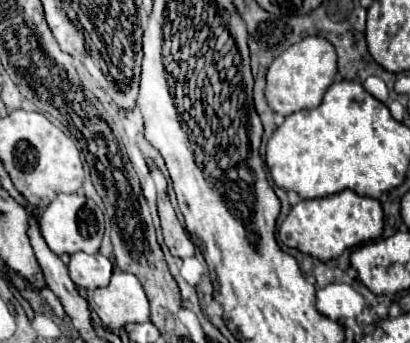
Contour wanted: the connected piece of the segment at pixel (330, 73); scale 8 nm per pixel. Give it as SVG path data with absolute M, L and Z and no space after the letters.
M305 37L303 41L291 45L283 55L279 55L269 71L267 71L267 89L265 97L269 107L275 113L291 115L301 109L317 107L329 89L329 85L335 81L337 75L337 53L335 47L325 37Z

